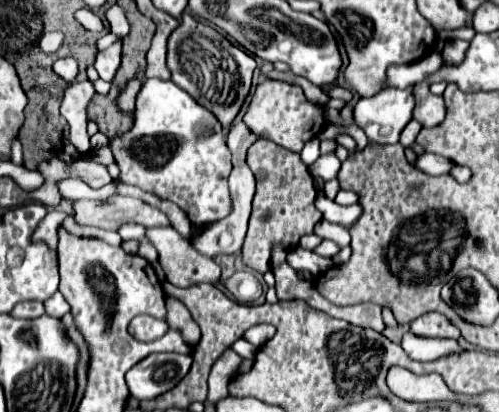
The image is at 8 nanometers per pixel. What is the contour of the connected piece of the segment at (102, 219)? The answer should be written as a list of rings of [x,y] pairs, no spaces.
[[[113,195],[105,201],[77,201],[75,219],[81,225],[117,231],[121,223],[139,223],[143,227],[167,227],[169,219],[155,207],[123,195]]]

